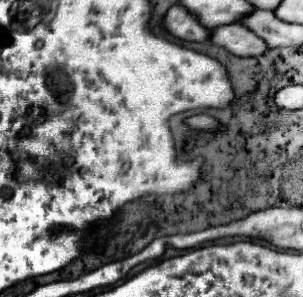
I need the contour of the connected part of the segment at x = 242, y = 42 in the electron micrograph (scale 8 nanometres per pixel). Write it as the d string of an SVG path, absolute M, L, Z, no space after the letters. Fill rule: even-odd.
M224 24L214 28L210 32L210 42L236 56L260 56L268 50L262 38L256 38L254 32L248 32L248 28L240 24Z

